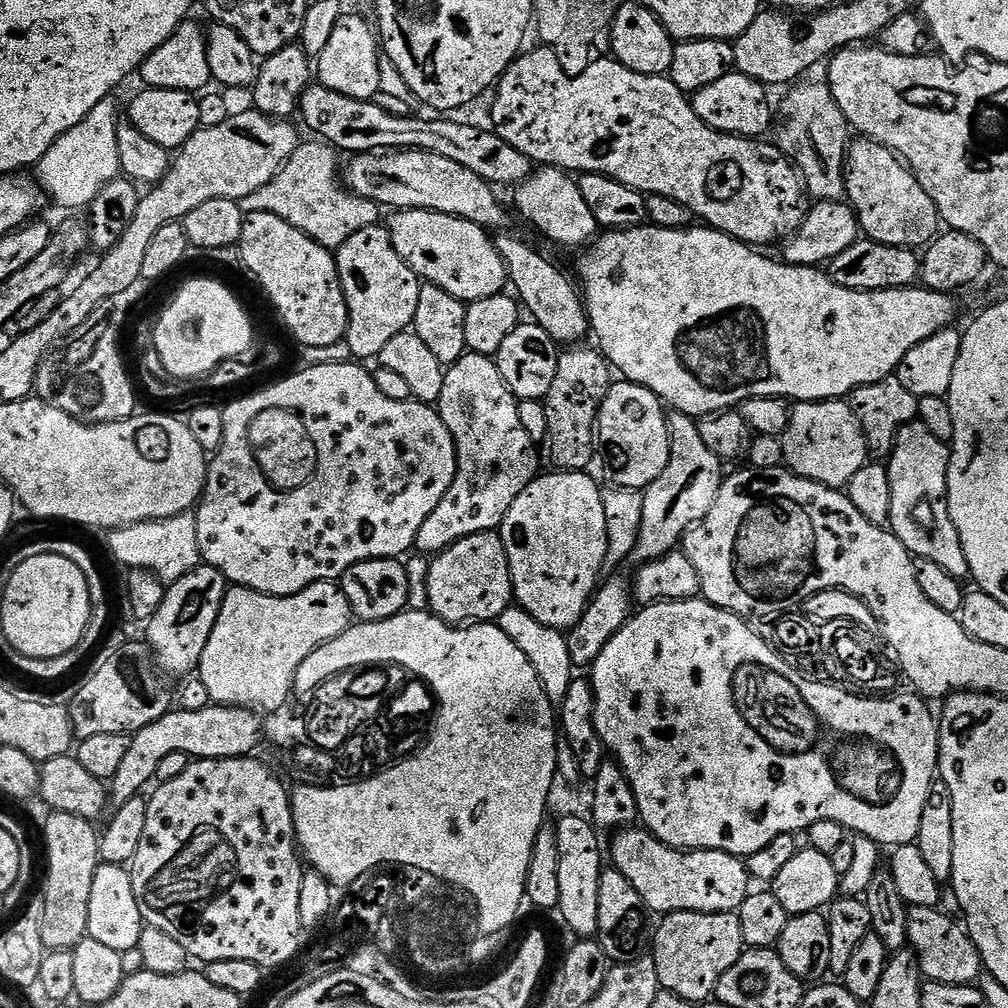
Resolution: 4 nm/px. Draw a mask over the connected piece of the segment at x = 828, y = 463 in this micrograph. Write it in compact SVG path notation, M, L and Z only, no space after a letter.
M844 398L797 403L788 413L788 425L782 441L784 447L783 463L791 471L804 480L813 480L837 490L847 489L850 478L854 478L854 474L858 474L858 470L862 470L862 466L869 463L870 460L866 434L858 422L854 410L848 405L847 399Z

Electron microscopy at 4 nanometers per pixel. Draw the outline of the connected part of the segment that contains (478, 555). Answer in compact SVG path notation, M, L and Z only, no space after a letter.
M499 531L479 532L473 536L454 542L444 552L439 553L428 566L428 608L433 616L453 626L467 626L473 622L499 621L502 610L513 603L510 562L506 546L502 546Z

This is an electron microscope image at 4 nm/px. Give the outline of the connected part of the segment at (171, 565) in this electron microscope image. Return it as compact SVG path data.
M184 512L165 520L147 520L141 524L131 524L119 529L116 536L116 556L125 564L125 569L141 568L150 570L165 582L171 582L190 574L190 570L200 567L198 550L198 526L192 512Z

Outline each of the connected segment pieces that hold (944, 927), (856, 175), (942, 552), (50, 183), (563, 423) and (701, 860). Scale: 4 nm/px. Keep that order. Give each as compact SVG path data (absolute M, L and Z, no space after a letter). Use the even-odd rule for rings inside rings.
M909 908L908 944L916 953L920 974L925 981L972 986L977 983L980 972L982 976L980 955L965 925L960 922L955 924L940 908Z
M856 138L849 143L848 151L844 153L844 195L856 214L861 233L879 244L920 250L931 244L941 231L942 221L930 194L918 186L918 178L914 178L907 164L877 140Z
M919 418L898 430L892 454L886 460L890 478L890 530L913 557L935 562L946 574L964 578L968 576L966 554L948 509L949 455L949 445L934 438Z
M111 99L98 102L74 130L66 130L50 150L35 165L34 176L40 185L41 193L48 196L60 208L87 209L94 202L98 190L110 182L121 179L120 159L118 158L118 132L116 108Z
M568 346L558 358L558 374L544 397L546 410L546 438L539 441L540 459L549 469L579 472L594 460L596 413L614 383L614 372L604 353L595 347Z
M640 826L617 831L611 840L611 863L626 874L649 913L736 912L750 891L748 865L739 856L709 848L671 848Z

